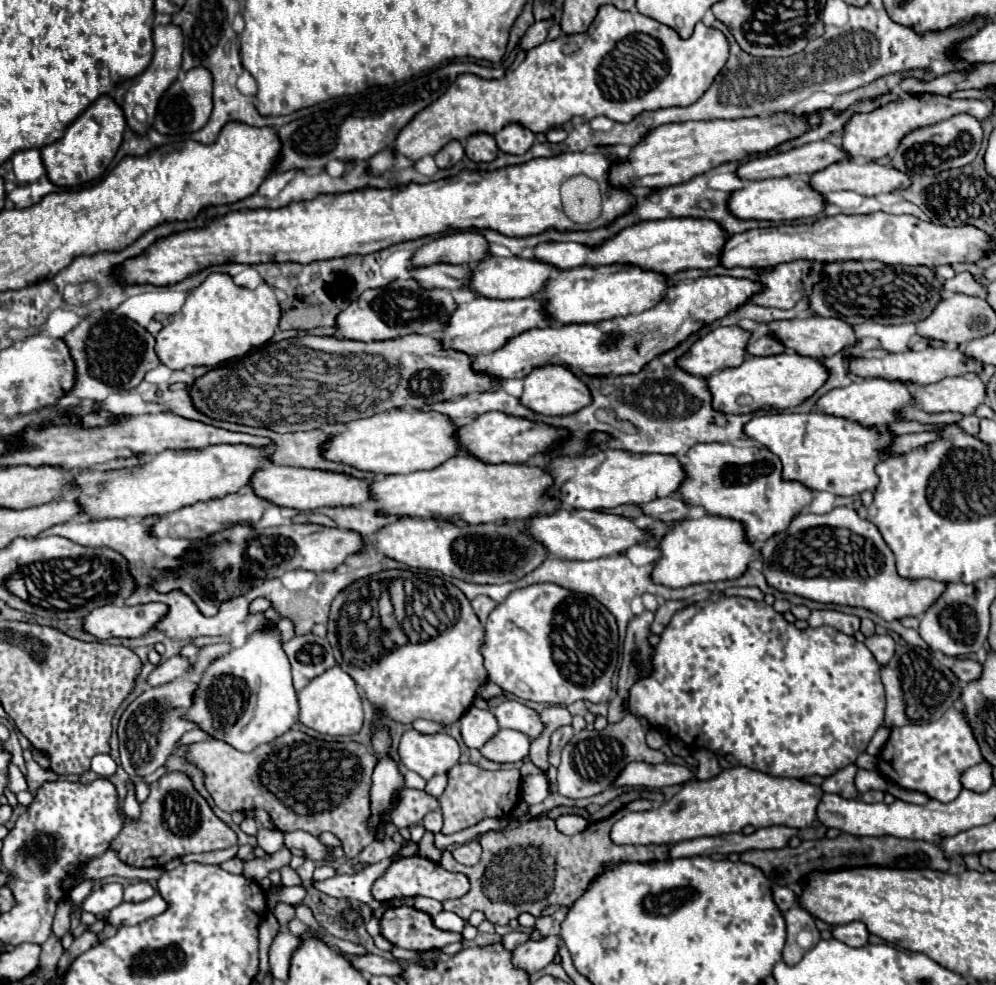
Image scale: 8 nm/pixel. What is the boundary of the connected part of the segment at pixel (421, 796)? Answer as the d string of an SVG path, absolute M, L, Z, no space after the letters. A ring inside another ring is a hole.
M406 788L400 792L402 800L400 804L394 808L392 812L392 824L396 828L408 828L414 826L418 822L422 822L422 818L438 808L438 800L432 798L430 794L426 794L424 790L412 790Z

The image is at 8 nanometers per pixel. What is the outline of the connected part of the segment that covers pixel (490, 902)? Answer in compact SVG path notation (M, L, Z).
M634 800L628 806L620 808L610 818L590 824L576 836L564 836L556 830L552 818L542 820L524 820L512 824L504 830L490 830L478 838L482 846L482 856L476 866L458 864L452 858L450 850L442 850L440 866L450 872L468 874L470 892L458 900L444 902L444 910L458 914L468 922L470 914L480 910L486 920L492 924L506 926L510 920L516 920L520 914L528 912L534 918L550 916L560 906L570 908L586 890L588 882L600 874L602 864L606 862L656 862L668 858L668 844L664 846L616 846L610 840L612 824L628 812L650 810L650 800Z

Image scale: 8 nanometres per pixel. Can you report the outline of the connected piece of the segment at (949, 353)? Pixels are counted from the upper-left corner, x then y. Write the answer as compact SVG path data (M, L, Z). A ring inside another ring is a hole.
M926 348L922 352L902 352L902 354L884 354L882 358L856 358L850 362L850 372L864 378L886 378L886 380L902 380L910 384L932 384L940 382L948 376L962 376L966 372L980 372L980 362L968 362L964 352L958 348Z

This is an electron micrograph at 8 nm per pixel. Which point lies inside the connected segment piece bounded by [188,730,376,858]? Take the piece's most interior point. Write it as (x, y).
(304, 783)

